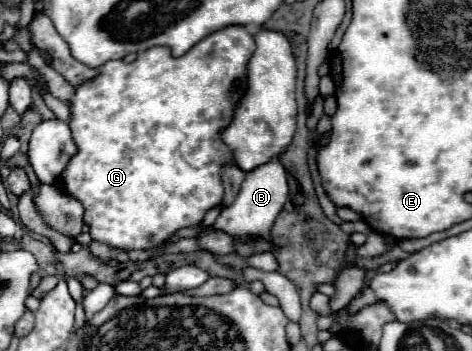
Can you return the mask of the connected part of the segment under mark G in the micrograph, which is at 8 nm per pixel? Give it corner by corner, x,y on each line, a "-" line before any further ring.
225,26
225,28
205,36
187,54
183,54
179,58
175,58
167,46
153,46
153,48
145,50
143,54
139,54
137,60
133,60
129,64
123,60
113,60
109,64
103,64
101,68
97,68
97,76
89,84
79,84
75,88
75,96
71,100
71,132
73,132
73,140
75,140
79,152
77,152
77,156
73,156
73,160
61,174
61,180
67,184
69,196
81,200
81,204
85,206
85,222
91,226
89,232
91,232
93,240
99,240
113,248
123,248
123,250
153,248
159,242
167,240
177,230
187,228
187,226
197,226
203,220
207,210
221,204
223,188
221,188
219,172
221,172
221,164
229,164
229,160
233,160
233,156
227,150
227,146
221,142
219,132
229,126
231,114
233,114
237,102
241,100
241,96
245,94
247,62
253,52
255,52
255,40
247,32
245,26

